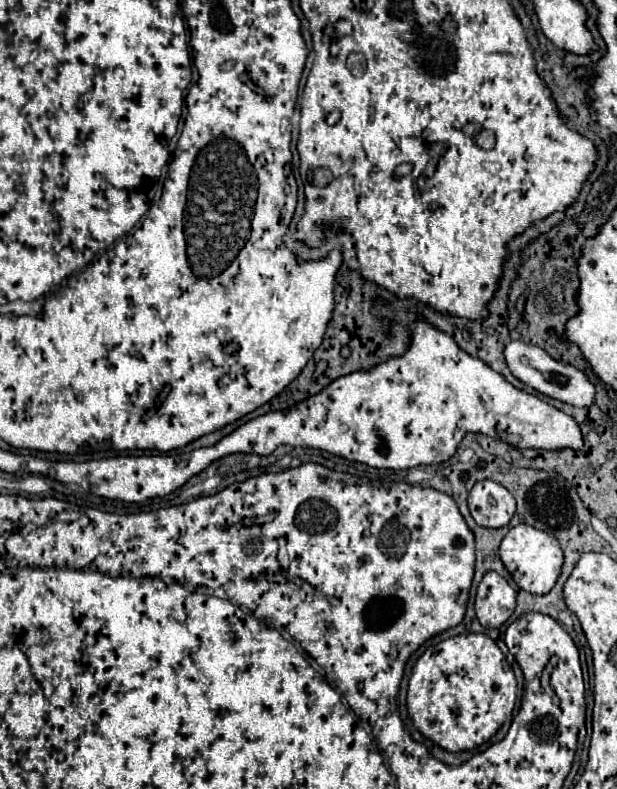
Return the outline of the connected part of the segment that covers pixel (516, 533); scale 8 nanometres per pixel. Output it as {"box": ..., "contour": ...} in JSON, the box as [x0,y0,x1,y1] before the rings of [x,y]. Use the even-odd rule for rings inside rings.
{"box":[500,525,564,595],"contour":[[[516,525],[512,527],[506,537],[502,539],[502,545],[500,545],[500,559],[504,563],[504,567],[510,571],[514,583],[528,591],[528,593],[534,593],[534,595],[546,595],[558,575],[560,575],[560,569],[562,569],[562,563],[564,563],[564,555],[562,555],[562,549],[560,549],[560,543],[556,541],[556,537],[552,537],[550,533],[544,533],[532,525]]]}

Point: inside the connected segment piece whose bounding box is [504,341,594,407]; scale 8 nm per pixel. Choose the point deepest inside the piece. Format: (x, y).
(532, 365)

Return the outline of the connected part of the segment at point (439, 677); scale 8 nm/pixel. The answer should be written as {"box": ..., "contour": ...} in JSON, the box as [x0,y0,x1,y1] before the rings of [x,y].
{"box":[408,633,516,751],"contour":[[[462,633],[440,641],[424,651],[416,661],[408,687],[408,713],[414,727],[446,751],[468,751],[486,743],[502,723],[512,715],[516,705],[516,677],[504,669],[504,653],[486,633]]]}

